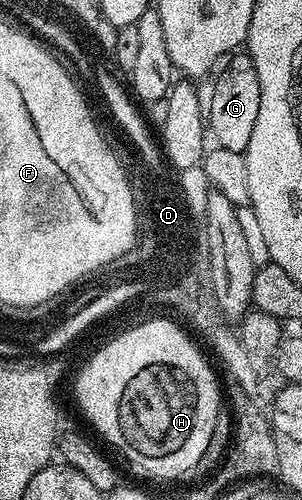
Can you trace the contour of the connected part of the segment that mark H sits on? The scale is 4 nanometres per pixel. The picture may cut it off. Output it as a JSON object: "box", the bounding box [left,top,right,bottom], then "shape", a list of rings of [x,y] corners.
{"box":[76,318,222,478],"shape":[[[152,318],[149,322],[140,322],[129,330],[121,332],[117,338],[112,338],[101,350],[96,350],[88,358],[88,363],[80,370],[76,378],[76,402],[80,405],[82,413],[88,417],[88,422],[113,446],[116,450],[124,453],[128,462],[133,462],[140,470],[153,474],[156,478],[180,478],[187,475],[198,464],[202,452],[206,452],[206,444],[210,444],[210,436],[214,436],[214,424],[218,420],[218,412],[222,408],[220,402],[220,386],[216,383],[216,374],[212,371],[210,363],[204,359],[204,354],[171,322],[168,318]]]}

